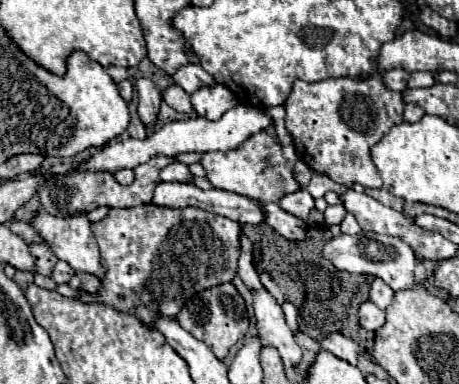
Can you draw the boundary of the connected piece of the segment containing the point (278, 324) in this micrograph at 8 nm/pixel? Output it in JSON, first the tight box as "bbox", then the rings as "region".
{"bbox":[251,289,301,365],"region":[[[251,289],[251,295],[253,295],[253,307],[255,307],[259,337],[265,341],[265,345],[271,345],[279,351],[283,365],[299,363],[301,349],[293,339],[293,331],[285,323],[281,305],[265,289],[261,289],[261,291]]]}

